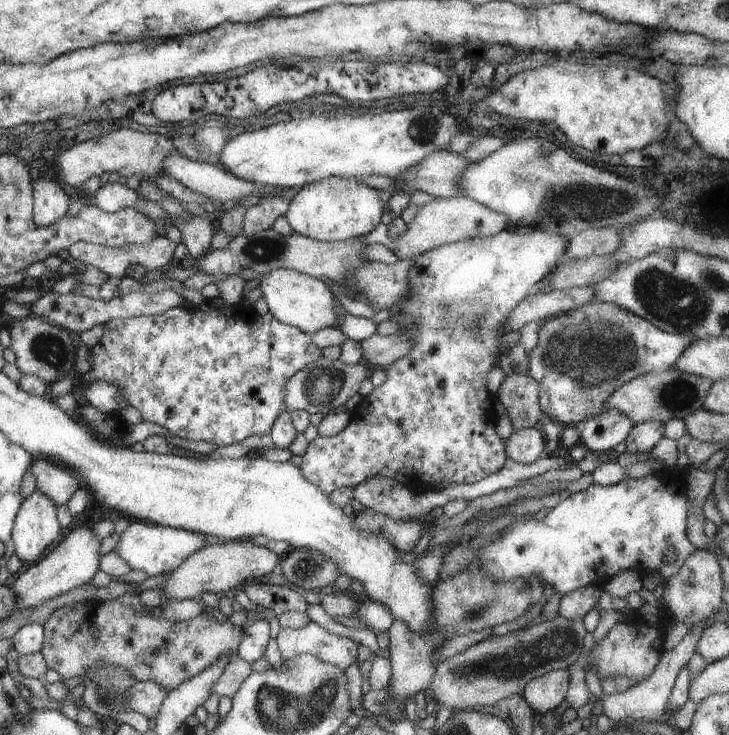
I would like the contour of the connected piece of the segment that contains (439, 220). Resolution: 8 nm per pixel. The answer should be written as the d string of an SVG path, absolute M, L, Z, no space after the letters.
M460 194L445 199L435 199L423 204L414 220L407 224L406 233L398 239L393 239L395 253L400 259L416 258L427 250L455 243L464 239L486 238L509 228L509 216L487 207L469 196Z

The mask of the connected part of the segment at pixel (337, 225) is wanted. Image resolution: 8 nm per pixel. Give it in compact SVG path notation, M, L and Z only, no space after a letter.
M329 176L302 186L285 214L293 230L319 241L345 241L370 234L380 224L382 204L378 189L367 186L363 179Z

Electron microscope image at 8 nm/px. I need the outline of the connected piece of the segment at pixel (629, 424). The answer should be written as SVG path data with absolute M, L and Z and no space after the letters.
M606 408L599 415L584 420L579 426L578 445L587 451L605 453L626 441L635 428L635 423L622 411Z

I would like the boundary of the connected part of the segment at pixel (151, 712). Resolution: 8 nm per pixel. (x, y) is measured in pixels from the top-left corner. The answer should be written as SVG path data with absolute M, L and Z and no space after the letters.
M136 681L127 692L127 707L148 719L156 717L169 692L154 681Z

